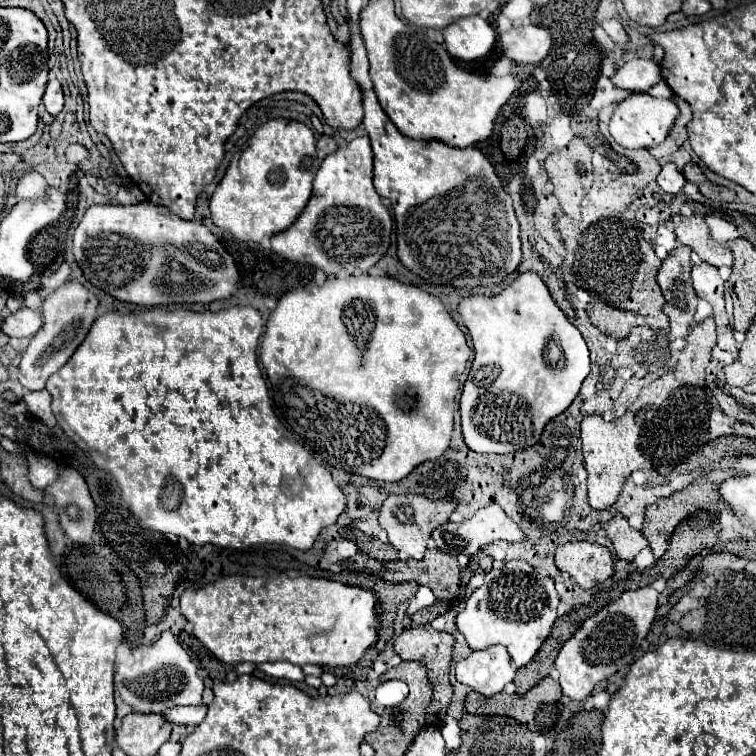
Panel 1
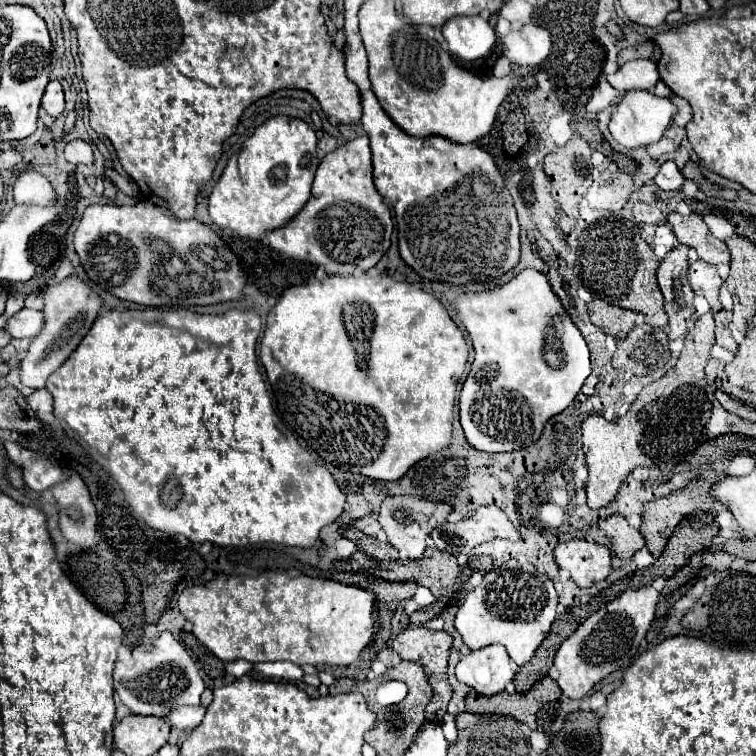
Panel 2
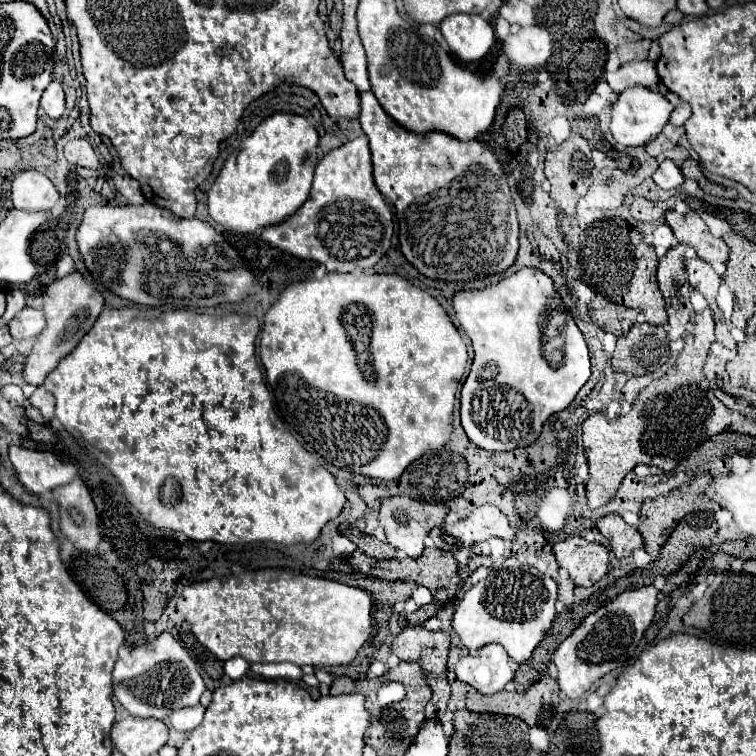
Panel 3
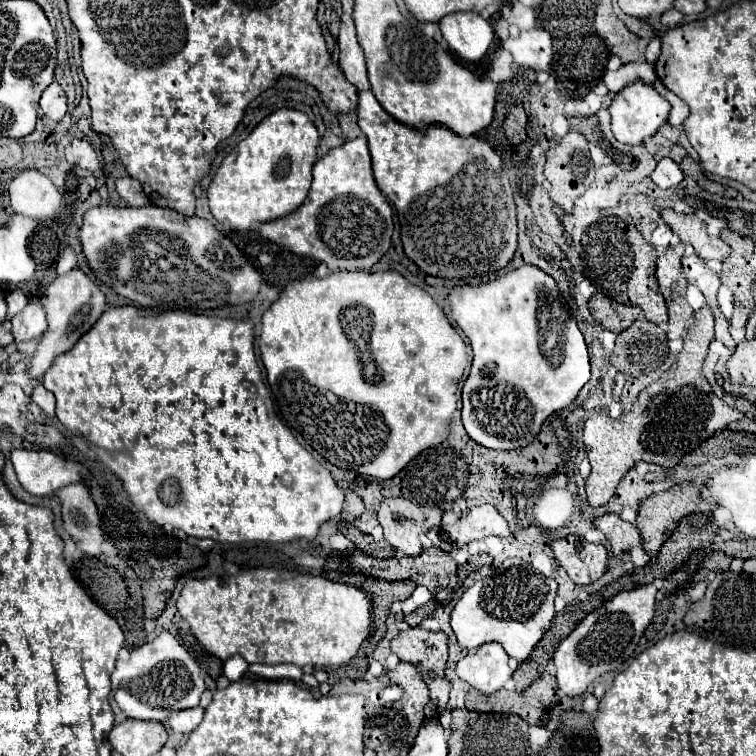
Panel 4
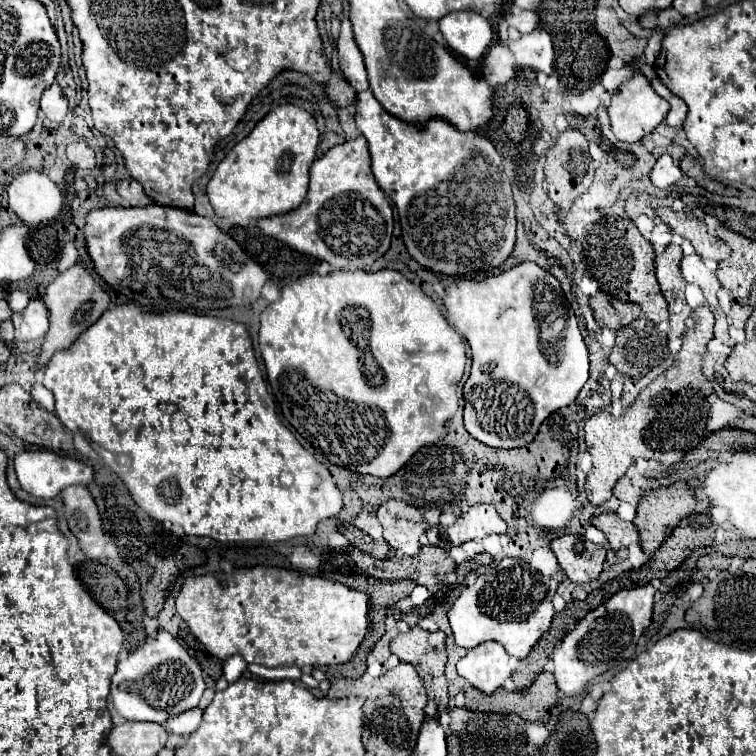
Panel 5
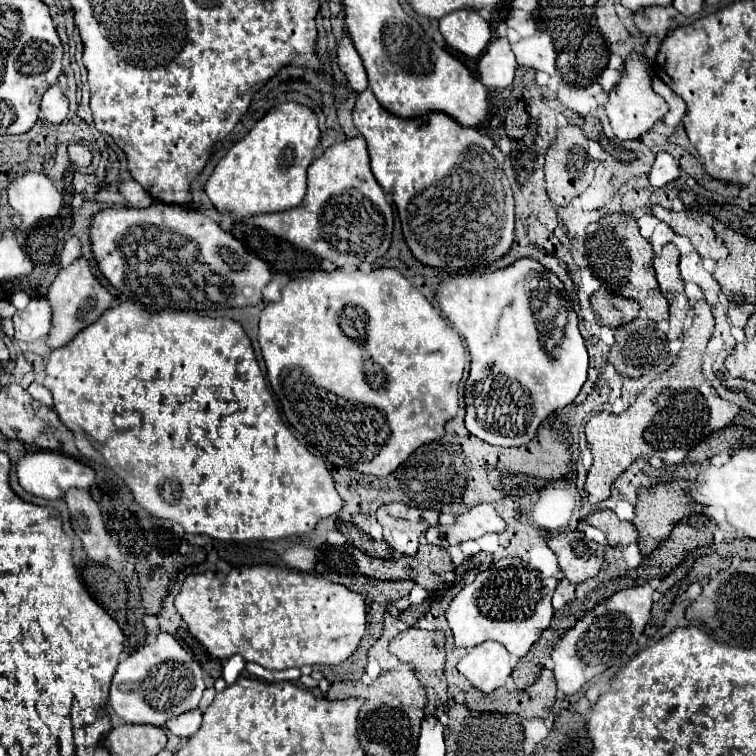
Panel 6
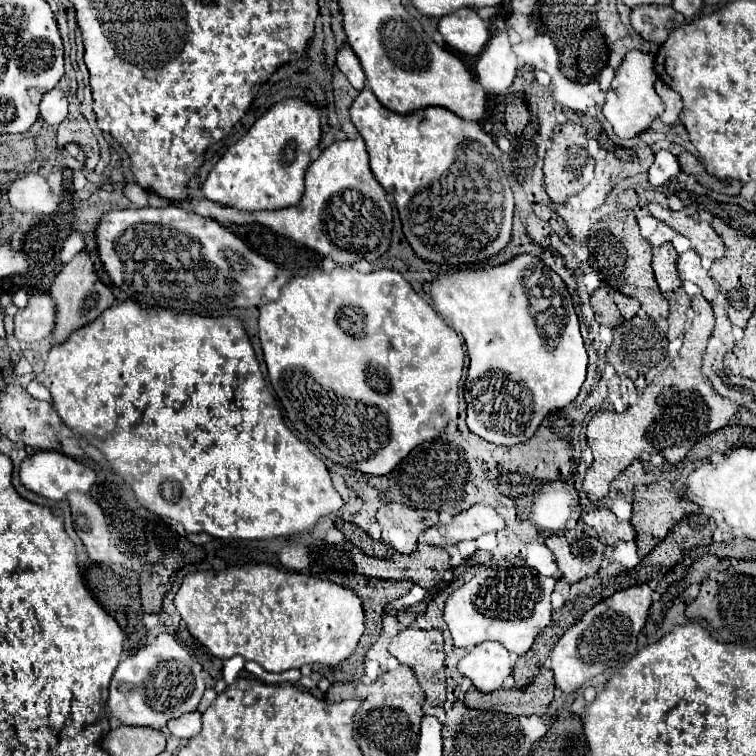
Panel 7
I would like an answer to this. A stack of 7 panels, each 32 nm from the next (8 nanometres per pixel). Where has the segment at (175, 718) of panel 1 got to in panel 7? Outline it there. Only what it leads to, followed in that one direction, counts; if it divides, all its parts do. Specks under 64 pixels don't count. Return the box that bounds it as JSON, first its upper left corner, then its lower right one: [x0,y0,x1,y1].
[168,712,202,740]

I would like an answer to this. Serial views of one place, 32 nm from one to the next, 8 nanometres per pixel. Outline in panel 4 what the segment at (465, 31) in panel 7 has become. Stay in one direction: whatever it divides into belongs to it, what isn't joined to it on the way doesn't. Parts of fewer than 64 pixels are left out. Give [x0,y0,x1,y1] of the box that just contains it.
[440,12,494,62]

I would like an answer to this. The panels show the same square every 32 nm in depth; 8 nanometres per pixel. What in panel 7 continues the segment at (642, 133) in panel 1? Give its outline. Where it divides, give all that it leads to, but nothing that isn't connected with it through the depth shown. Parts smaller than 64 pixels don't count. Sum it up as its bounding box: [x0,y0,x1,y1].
[604,50,664,138]

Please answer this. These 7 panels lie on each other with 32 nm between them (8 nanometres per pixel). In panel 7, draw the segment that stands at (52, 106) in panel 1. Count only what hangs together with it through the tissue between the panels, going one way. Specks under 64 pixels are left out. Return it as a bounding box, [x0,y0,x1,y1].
[40,88,68,126]

